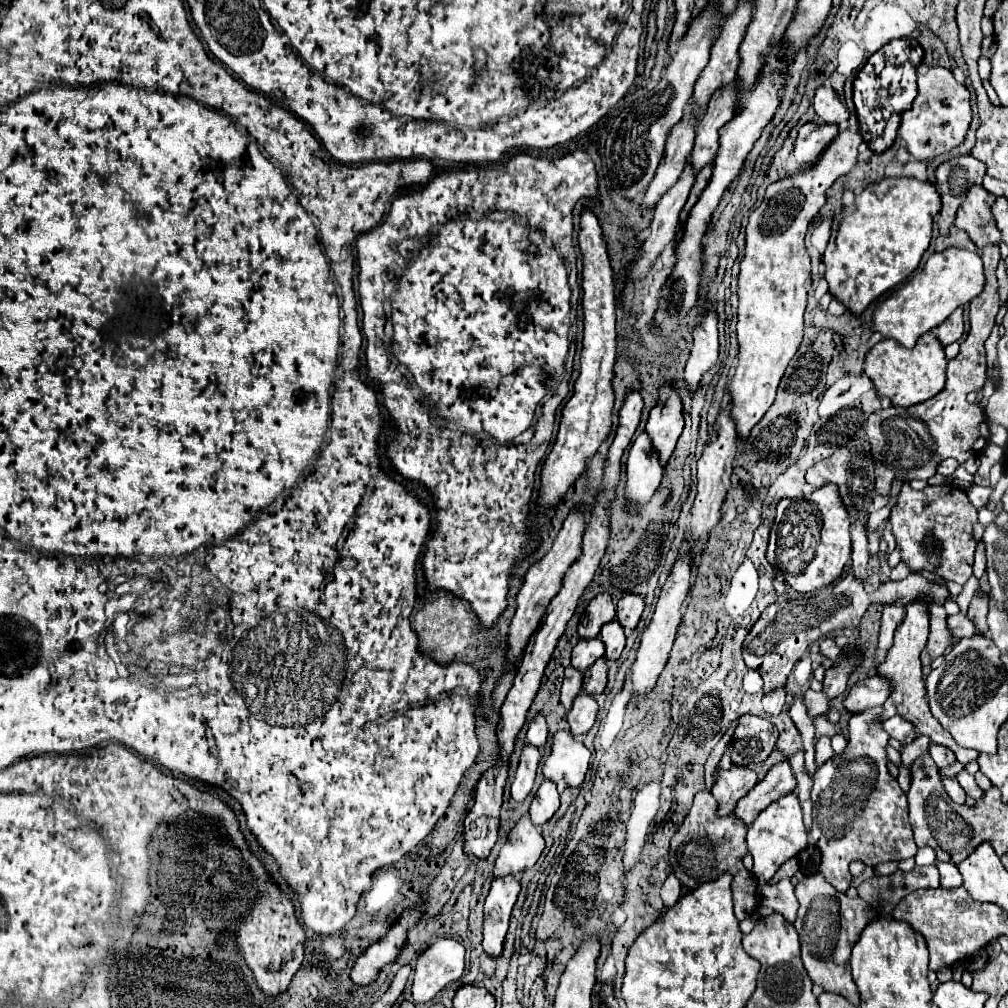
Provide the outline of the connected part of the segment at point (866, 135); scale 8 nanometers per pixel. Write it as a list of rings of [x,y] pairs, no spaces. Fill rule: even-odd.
[[[905,38],[895,40],[876,51],[858,72],[853,83],[853,102],[859,131],[868,147],[878,154],[893,145],[900,126],[898,117],[911,108],[917,96],[917,68],[923,60],[923,48],[917,42],[911,42],[911,46],[905,42]]]

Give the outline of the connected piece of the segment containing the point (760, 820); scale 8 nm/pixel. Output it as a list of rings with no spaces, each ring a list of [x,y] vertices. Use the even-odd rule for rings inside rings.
[[[791,792],[791,794],[771,802],[757,816],[757,820],[753,824],[749,824],[745,842],[747,842],[747,848],[749,848],[753,862],[755,862],[753,870],[751,870],[753,878],[757,882],[769,882],[783,862],[787,862],[789,858],[793,858],[799,850],[803,850],[807,846],[807,832],[803,826],[803,814],[801,814],[797,794]]]

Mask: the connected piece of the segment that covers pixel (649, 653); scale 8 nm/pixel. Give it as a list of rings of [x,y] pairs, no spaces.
[[[683,552],[679,556],[679,560],[675,562],[675,566],[673,566],[673,570],[669,574],[667,584],[661,590],[661,596],[657,600],[657,608],[653,612],[653,618],[651,618],[649,626],[643,630],[641,644],[637,648],[637,658],[635,658],[631,670],[625,676],[625,680],[631,682],[631,696],[649,694],[651,688],[655,688],[655,682],[657,682],[661,670],[665,668],[667,658],[669,658],[669,652],[671,652],[671,646],[675,642],[675,630],[677,630],[677,626],[681,622],[683,602],[685,602],[687,592],[691,588],[691,576],[693,576],[693,572],[691,572],[691,556],[687,552]]]

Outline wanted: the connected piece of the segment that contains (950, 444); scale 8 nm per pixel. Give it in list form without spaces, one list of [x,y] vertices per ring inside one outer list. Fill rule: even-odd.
[[[987,246],[983,250],[983,270],[985,270],[985,288],[983,292],[971,300],[969,304],[969,320],[971,330],[967,338],[961,342],[961,352],[949,360],[947,366],[947,384],[943,392],[933,396],[923,404],[915,404],[909,408],[889,406],[885,410],[877,410],[867,418],[865,432],[871,442],[871,454],[875,460],[875,490],[881,496],[889,494],[891,482],[901,476],[905,480],[929,480],[935,476],[935,468],[945,458],[955,458],[963,464],[967,458],[979,454],[989,442],[989,426],[979,404],[969,404],[967,394],[983,388],[985,384],[985,340],[989,338],[995,316],[999,312],[999,296],[997,296],[997,264],[1001,260],[999,246]]]

